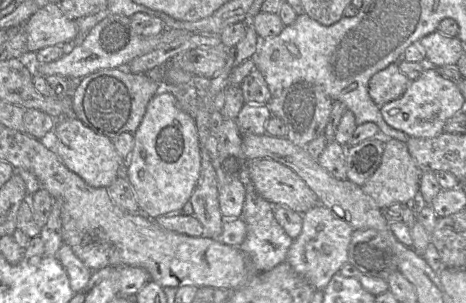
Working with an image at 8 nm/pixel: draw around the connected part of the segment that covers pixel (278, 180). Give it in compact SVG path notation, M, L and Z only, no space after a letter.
M254 160L248 163L248 170L256 191L272 205L303 214L318 204L307 184L292 169L275 160Z

